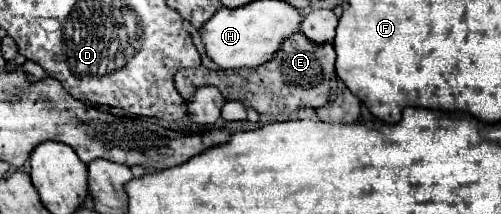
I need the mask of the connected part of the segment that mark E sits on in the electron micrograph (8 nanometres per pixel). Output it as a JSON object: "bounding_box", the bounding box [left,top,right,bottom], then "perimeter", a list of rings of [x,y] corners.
{"bounding_box":[176,32,336,114],"perimeter":[[[296,32],[292,38],[284,40],[282,50],[266,64],[256,68],[240,68],[240,70],[208,70],[204,66],[186,68],[176,74],[176,88],[182,98],[190,98],[198,86],[212,84],[218,86],[226,100],[240,100],[246,108],[254,108],[264,114],[292,114],[300,108],[320,108],[324,106],[336,82],[334,72],[334,48],[332,44],[314,46],[302,32]]]}

